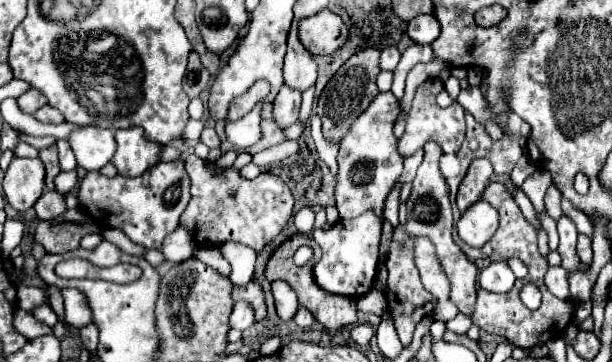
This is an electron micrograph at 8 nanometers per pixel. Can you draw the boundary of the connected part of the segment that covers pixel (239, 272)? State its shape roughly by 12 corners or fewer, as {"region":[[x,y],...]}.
{"region":[[223,243],[231,263],[231,283],[245,285],[253,277],[255,251],[239,243]]}

